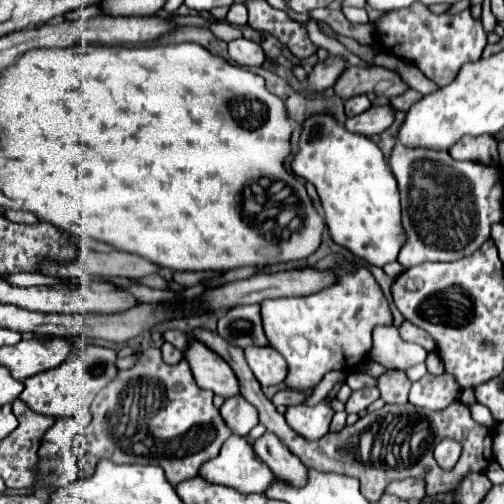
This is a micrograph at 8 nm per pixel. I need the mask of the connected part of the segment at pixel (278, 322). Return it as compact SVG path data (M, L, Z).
M357 266L353 274L347 274L341 268L333 268L333 272L339 276L339 282L331 288L325 288L311 296L299 296L299 298L273 298L261 302L261 316L263 316L263 328L269 338L269 344L281 352L289 364L289 374L285 378L285 386L293 390L313 390L321 378L331 370L347 370L347 372L365 372L367 368L367 356L373 348L373 328L375 326L391 326L393 316L389 310L389 304L371 276L367 268Z

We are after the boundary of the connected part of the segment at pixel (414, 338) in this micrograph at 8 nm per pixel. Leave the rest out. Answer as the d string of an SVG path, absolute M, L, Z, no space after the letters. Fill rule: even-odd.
M403 322L403 326L399 328L399 334L401 334L401 338L403 340L407 340L407 342L415 342L415 344L421 344L427 352L433 352L435 350L435 340L425 332L425 330L421 330L421 328L417 328L415 324L411 324L411 322Z

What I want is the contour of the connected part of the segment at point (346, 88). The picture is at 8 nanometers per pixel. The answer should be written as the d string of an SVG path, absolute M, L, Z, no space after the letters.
M349 66L339 80L335 82L335 94L343 100L349 100L359 94L375 92L379 96L387 94L387 98L401 96L409 86L403 82L399 72L383 68L383 66Z

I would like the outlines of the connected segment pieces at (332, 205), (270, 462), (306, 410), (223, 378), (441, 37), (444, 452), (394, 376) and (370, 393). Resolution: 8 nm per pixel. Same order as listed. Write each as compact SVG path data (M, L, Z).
M313 114L303 122L299 152L293 156L291 168L315 184L335 244L379 268L397 260L405 244L397 180L387 168L383 152L369 138L347 132L329 114Z
M265 432L261 438L253 444L255 454L265 460L265 464L271 468L275 478L285 480L293 486L303 486L307 480L307 466L301 464L297 456L293 456L277 436L271 432Z
M323 400L317 406L289 406L285 418L287 424L305 440L319 440L329 432L333 410L329 408L327 400Z
M189 336L189 346L183 356L201 388L211 390L223 398L239 394L239 382L229 364L193 336Z
M413 4L403 10L387 12L377 20L377 42L383 46L385 52L397 58L401 58L403 42L403 58L415 62L417 68L439 86L447 86L449 82L453 82L463 64L481 58L481 52L487 44L487 36L481 22L473 20L471 10L463 10L455 16L431 14L427 6Z
M441 440L435 448L435 462L439 464L439 468L443 470L451 470L461 454L461 446L453 440Z
M401 370L387 372L379 378L381 400L385 404L405 404L409 388L411 388L411 382L407 380L405 372L401 372Z
M363 388L351 394L351 398L345 404L345 412L363 412L371 402L375 402L379 398L379 390L377 388Z

